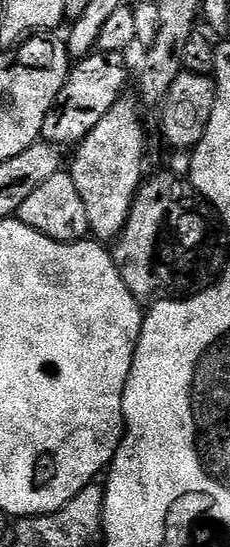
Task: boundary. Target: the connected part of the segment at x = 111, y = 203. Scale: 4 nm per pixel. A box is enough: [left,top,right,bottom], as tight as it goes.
[71,97,145,241]

